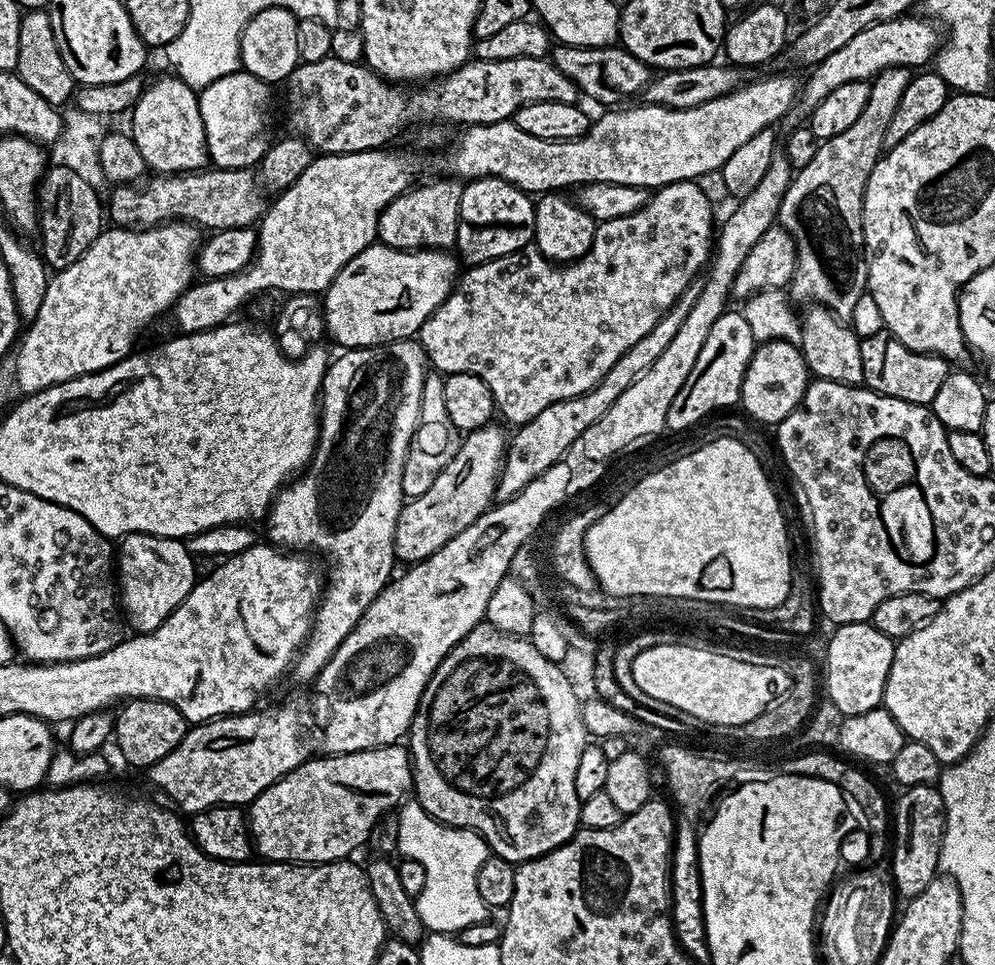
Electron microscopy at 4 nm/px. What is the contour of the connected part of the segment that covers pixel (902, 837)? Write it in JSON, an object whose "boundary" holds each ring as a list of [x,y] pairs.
{"boundary":[[[930,784],[906,788],[899,794],[900,801],[894,804],[894,843],[890,848],[890,880],[899,895],[901,892],[904,898],[911,898],[922,894],[922,890],[926,890],[926,886],[930,886],[930,882],[938,875],[940,847],[944,841],[944,799],[939,787]]]}

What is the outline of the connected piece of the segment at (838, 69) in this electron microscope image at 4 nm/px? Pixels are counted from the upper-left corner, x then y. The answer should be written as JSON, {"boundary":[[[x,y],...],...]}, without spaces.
{"boundary":[[[913,14],[897,16],[894,20],[878,22],[878,26],[870,26],[870,30],[862,30],[855,38],[850,38],[846,46],[834,50],[834,54],[822,58],[816,67],[807,73],[802,80],[802,87],[791,110],[782,121],[785,129],[799,128],[811,117],[812,111],[838,86],[846,86],[846,82],[858,82],[859,80],[872,81],[880,72],[891,68],[919,69],[933,59],[938,51],[938,39],[936,40],[937,25],[931,19],[919,20]]]}

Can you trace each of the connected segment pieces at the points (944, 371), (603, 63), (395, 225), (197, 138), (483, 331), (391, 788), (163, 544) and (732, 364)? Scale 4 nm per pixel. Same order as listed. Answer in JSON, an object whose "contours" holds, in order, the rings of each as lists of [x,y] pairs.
{"contours":[[[[887,330],[861,339],[860,349],[864,384],[878,394],[898,398],[902,402],[931,405],[934,394],[938,394],[938,389],[942,387],[942,382],[946,382],[950,371],[949,361],[931,352],[910,350],[902,346],[902,342],[898,342],[898,338],[894,338]]],[[[557,43],[551,49],[552,64],[574,82],[581,93],[584,92],[592,100],[604,104],[600,106],[616,106],[627,96],[639,97],[644,88],[654,77],[653,69],[646,62],[634,58],[623,46],[609,46],[606,48],[579,48],[569,44]]],[[[455,178],[432,179],[436,180],[430,181],[429,184],[420,182],[409,188],[401,196],[394,198],[394,202],[386,206],[386,210],[380,212],[380,216],[376,219],[376,235],[379,243],[405,250],[448,250],[455,245],[464,184]]],[[[167,74],[147,85],[130,110],[130,135],[149,169],[156,174],[198,172],[209,163],[206,130],[199,113],[199,95],[185,80]]],[[[683,180],[667,184],[665,188],[655,189],[649,195],[648,201],[638,210],[634,210],[634,214],[626,214],[626,218],[599,221],[590,250],[582,258],[573,260],[570,264],[550,263],[537,248],[529,246],[514,254],[494,258],[485,264],[471,265],[467,269],[468,273],[465,276],[463,273],[455,281],[451,294],[442,302],[442,306],[438,306],[438,310],[434,310],[434,314],[430,314],[427,322],[420,327],[418,343],[424,350],[427,363],[440,374],[453,376],[469,372],[482,378],[482,382],[486,382],[492,395],[495,411],[499,415],[501,412],[512,426],[530,422],[530,418],[538,418],[538,414],[542,414],[546,406],[554,406],[554,402],[562,402],[566,398],[574,398],[583,392],[589,392],[612,369],[614,362],[618,362],[618,358],[622,358],[622,354],[626,354],[626,350],[634,346],[634,342],[640,341],[645,334],[650,334],[650,330],[654,330],[654,326],[668,313],[670,306],[676,304],[676,299],[705,271],[714,252],[712,212],[714,206],[706,198],[706,194],[702,194],[699,183],[695,180]]],[[[403,743],[384,744],[380,748],[357,752],[320,754],[317,760],[305,759],[304,763],[290,770],[290,774],[252,800],[246,812],[250,839],[255,851],[261,852],[264,855],[261,857],[268,862],[333,864],[336,860],[346,860],[353,855],[351,852],[367,845],[373,826],[391,813],[405,799],[403,796],[407,792],[409,795],[411,788],[412,758]]],[[[132,533],[121,539],[116,554],[118,594],[127,625],[135,633],[153,632],[185,600],[196,581],[192,557],[177,537]]],[[[726,310],[718,322],[714,322],[714,330],[710,330],[706,337],[706,346],[702,346],[698,362],[694,362],[694,370],[690,370],[690,378],[686,378],[686,386],[678,390],[678,398],[674,398],[672,405],[666,409],[668,428],[676,434],[719,408],[728,408],[732,403],[735,405],[740,399],[742,378],[758,342],[750,334],[750,325],[746,323],[743,311],[732,311]]]]}

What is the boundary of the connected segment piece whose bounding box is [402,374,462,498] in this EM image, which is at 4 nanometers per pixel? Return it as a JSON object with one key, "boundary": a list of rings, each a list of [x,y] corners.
{"boundary":[[[429,374],[424,379],[424,407],[420,410],[420,425],[416,427],[414,438],[408,447],[408,457],[402,470],[402,490],[405,497],[421,496],[430,490],[434,478],[442,474],[442,470],[454,458],[454,454],[462,443],[462,433],[450,422],[450,414],[446,414],[446,390],[444,376]]]}

